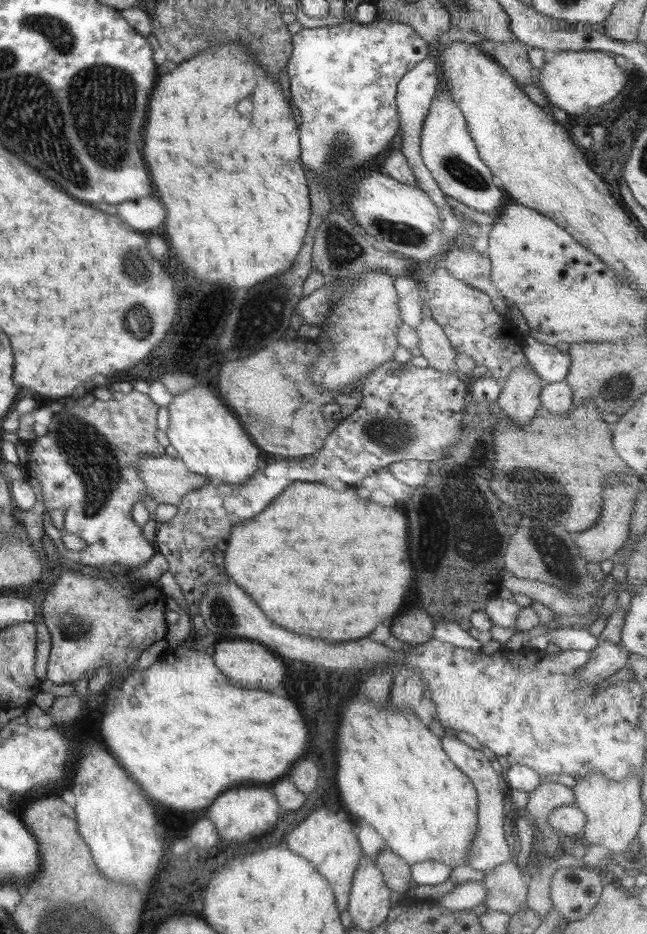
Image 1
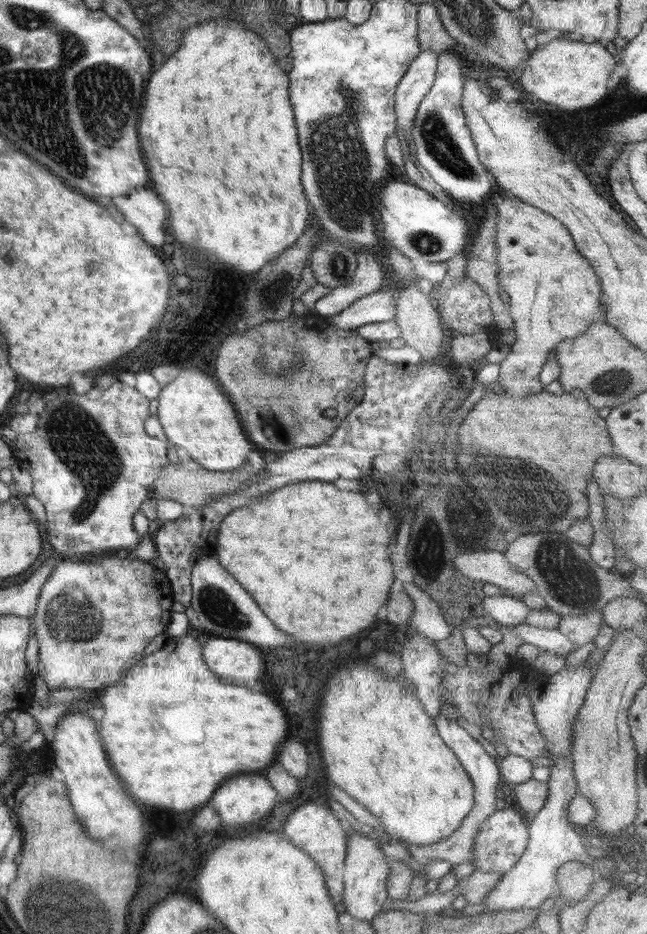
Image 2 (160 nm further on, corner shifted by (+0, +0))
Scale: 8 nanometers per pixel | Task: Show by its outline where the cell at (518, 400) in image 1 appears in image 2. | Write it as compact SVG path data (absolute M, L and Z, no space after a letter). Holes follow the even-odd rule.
M512 193L500 194L496 200L498 200L494 202L498 212L495 237L498 249L496 274L498 274L499 286L504 287L511 298L509 313L515 332L515 342L511 345L511 352L499 364L497 389L514 398L523 399L525 396L544 391L545 387L540 382L539 372L547 361L547 354L560 342L582 336L591 322L605 322L606 307L601 301L601 280L594 273L588 260L578 252L572 236L559 220L530 204L525 204Z

